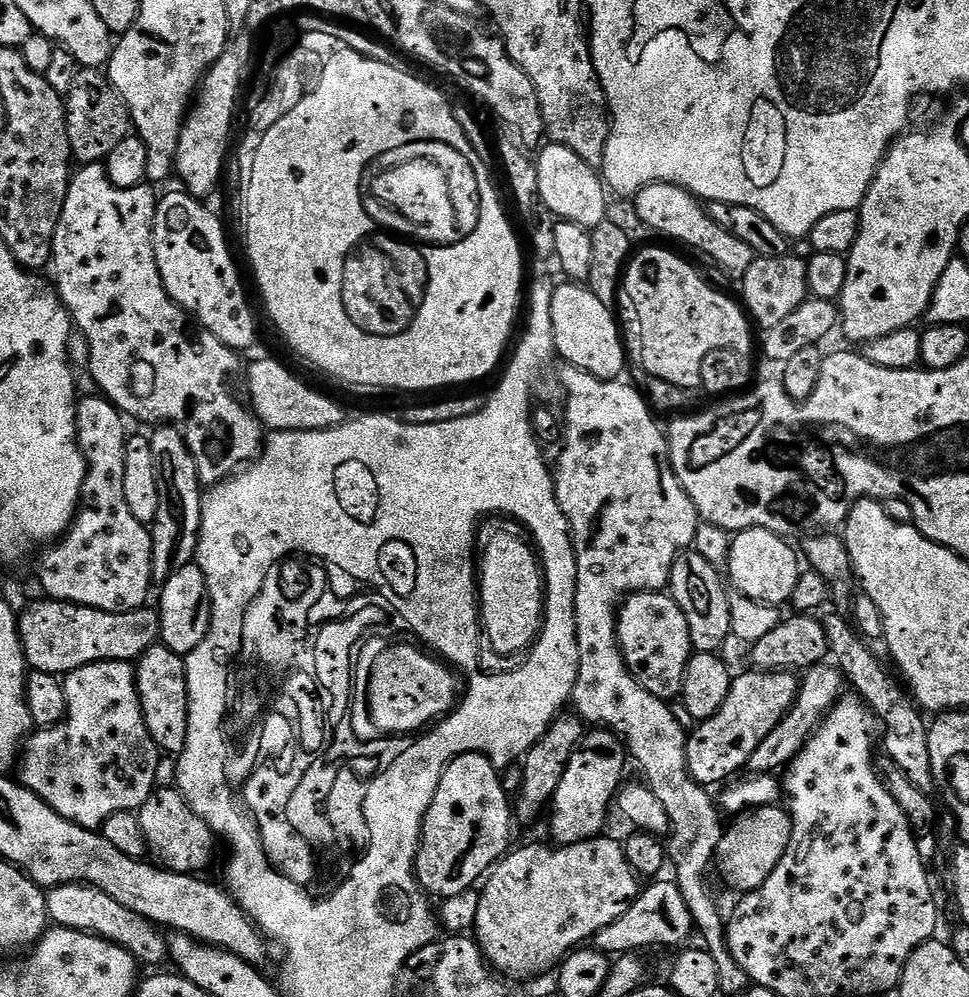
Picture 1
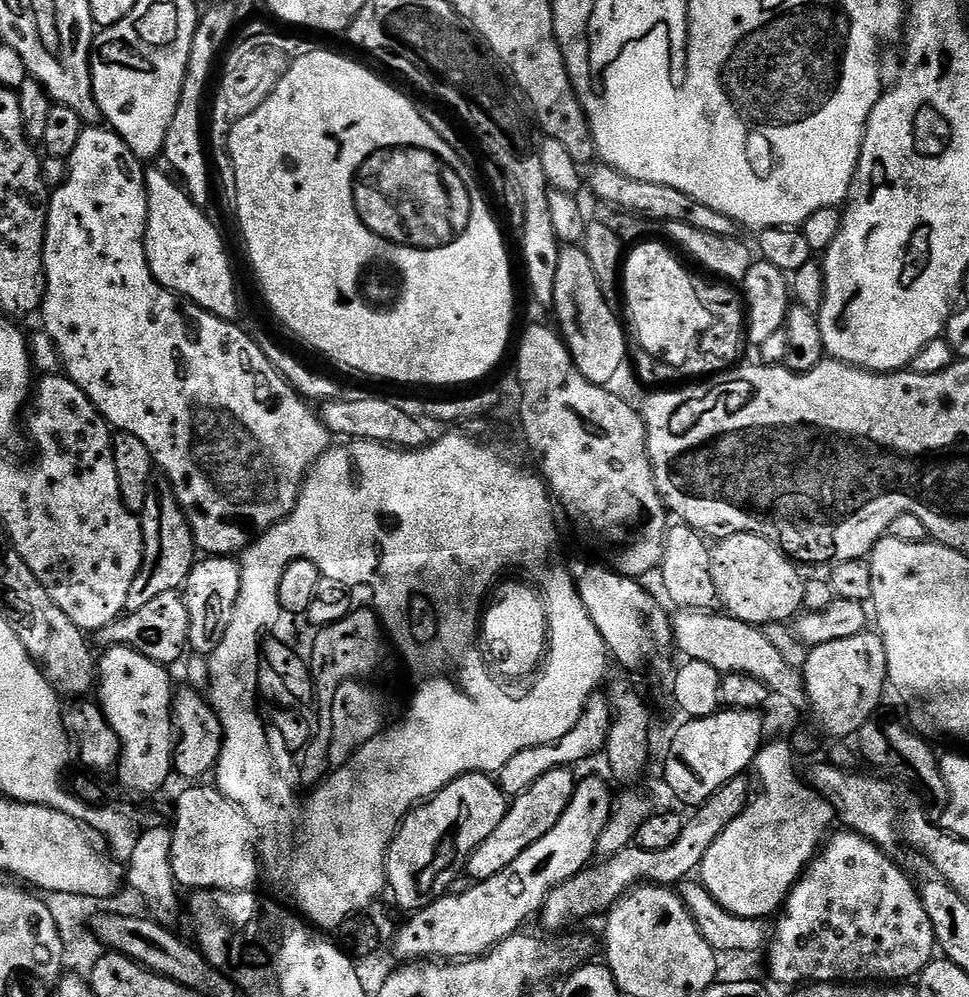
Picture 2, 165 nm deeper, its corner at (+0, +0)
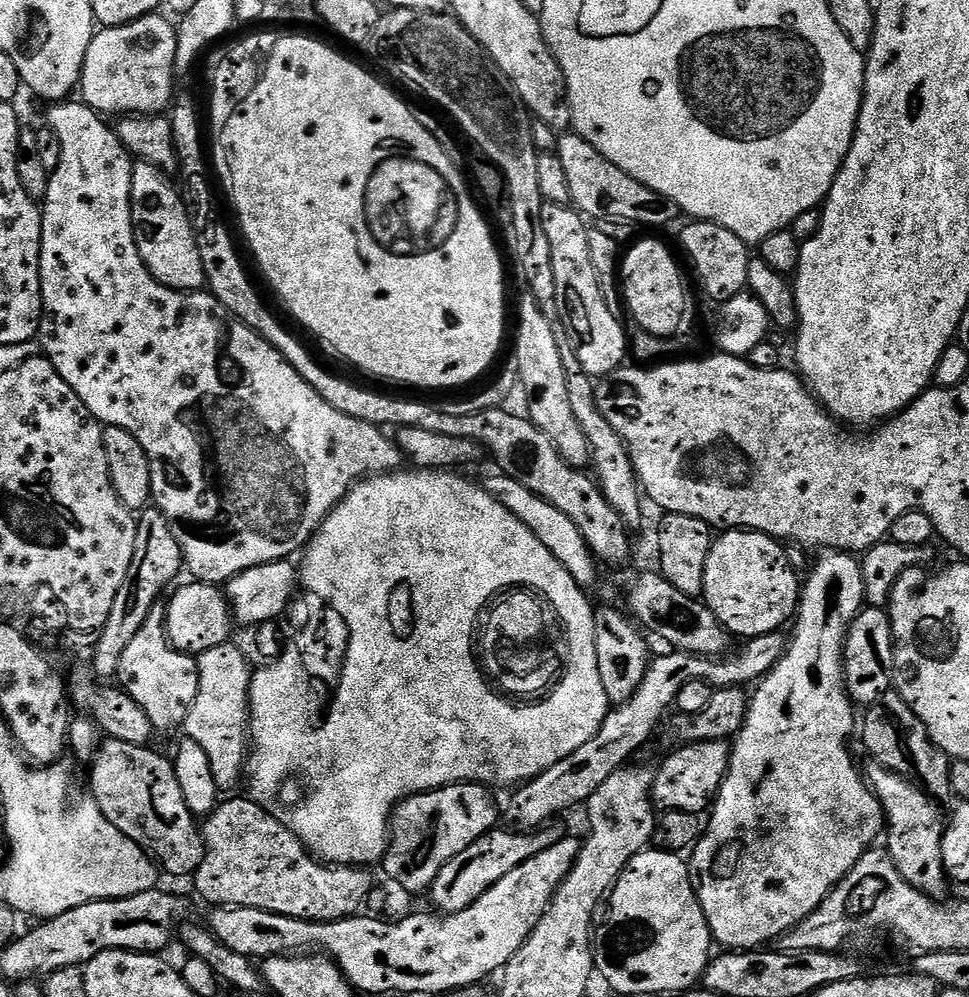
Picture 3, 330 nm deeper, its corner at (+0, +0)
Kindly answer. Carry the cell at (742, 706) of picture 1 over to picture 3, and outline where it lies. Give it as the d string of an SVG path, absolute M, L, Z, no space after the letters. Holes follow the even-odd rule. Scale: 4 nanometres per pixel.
M723 740L686 744L683 748L669 751L665 755L668 757L661 762L660 769L655 769L654 772L651 795L653 801L664 810L699 813L699 808L715 797L720 783L728 775L729 755L729 745Z

